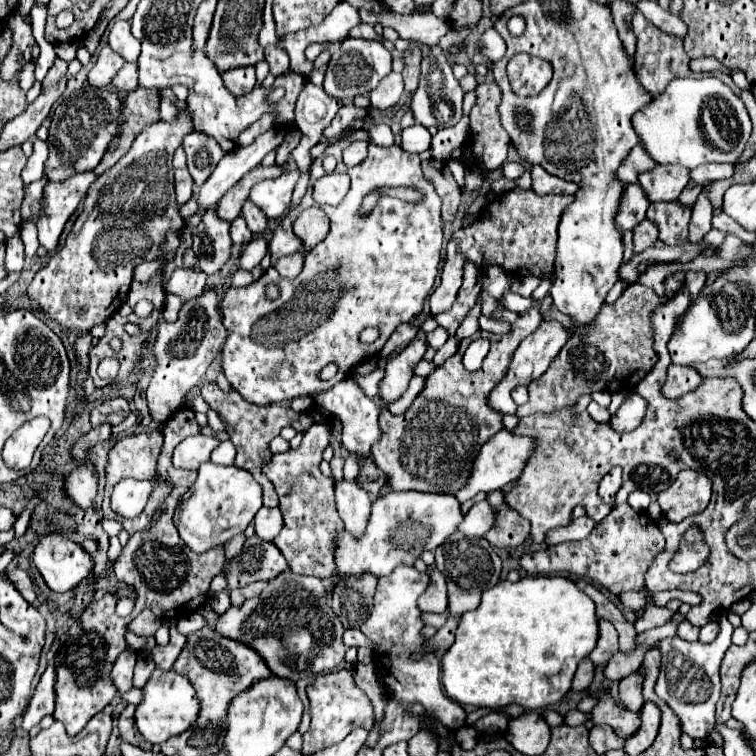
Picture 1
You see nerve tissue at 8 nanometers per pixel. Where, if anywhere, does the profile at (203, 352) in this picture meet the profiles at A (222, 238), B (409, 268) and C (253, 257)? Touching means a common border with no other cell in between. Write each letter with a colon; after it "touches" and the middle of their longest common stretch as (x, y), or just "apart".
A: apart
B: touches (223, 326)
C: apart

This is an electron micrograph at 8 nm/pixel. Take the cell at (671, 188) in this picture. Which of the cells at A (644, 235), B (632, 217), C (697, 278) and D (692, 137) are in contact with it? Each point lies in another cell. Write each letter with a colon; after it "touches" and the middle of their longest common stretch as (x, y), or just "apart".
A: apart
B: touches (644, 192)
C: apart
D: touches (675, 164)

